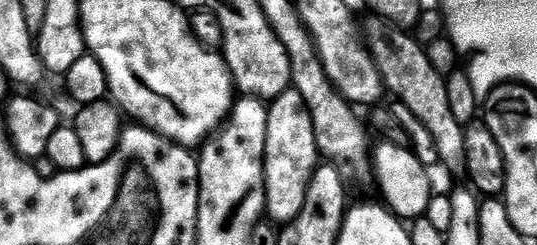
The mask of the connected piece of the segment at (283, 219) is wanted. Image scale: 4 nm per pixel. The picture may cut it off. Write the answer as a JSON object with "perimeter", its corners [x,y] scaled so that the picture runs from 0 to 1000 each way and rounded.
{"perimeter":[[[538,355],[514,392],[497,441],[495,588],[490,678],[508,678],[505,759],[490,759],[490,776],[505,776],[505,800],[490,800],[490,824],[505,824],[497,865],[503,894],[518,914],[540,910],[555,882],[575,755],[581,706],[587,694],[594,616],[585,506],[577,469],[566,465],[566,388],[553,359]]]}

